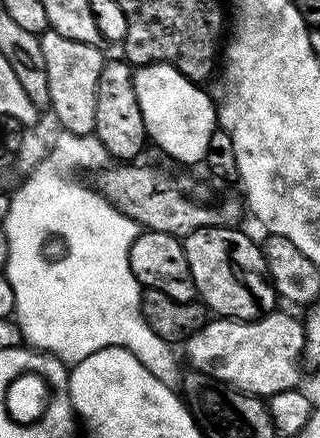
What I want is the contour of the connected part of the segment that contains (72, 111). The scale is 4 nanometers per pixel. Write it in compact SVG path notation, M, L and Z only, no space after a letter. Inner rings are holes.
M49 30L41 33L40 50L44 54L44 66L48 70L48 90L50 91L49 111L54 111L54 116L63 124L65 131L71 136L88 136L95 131L97 83L104 63L102 48L96 44L76 42L72 38L64 38L64 34L56 34Z

